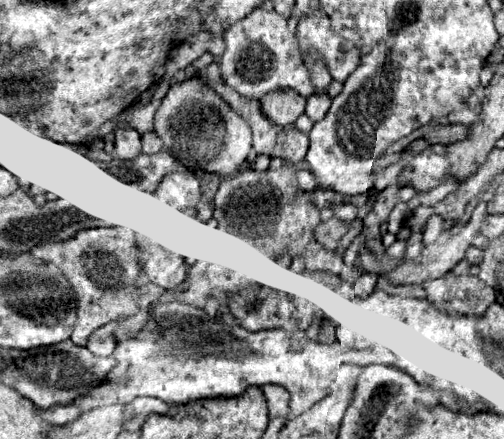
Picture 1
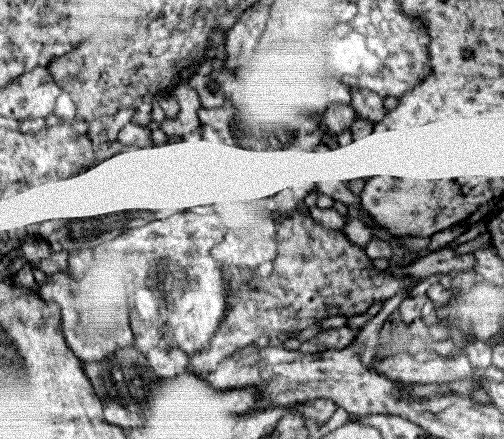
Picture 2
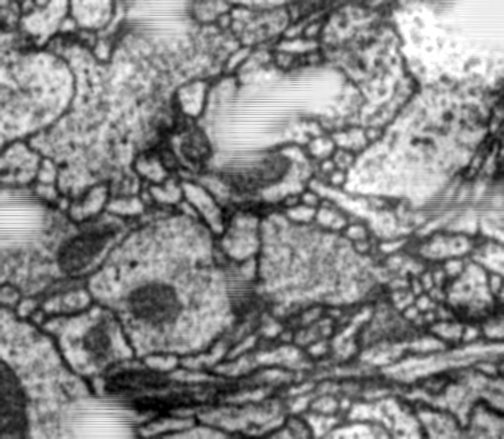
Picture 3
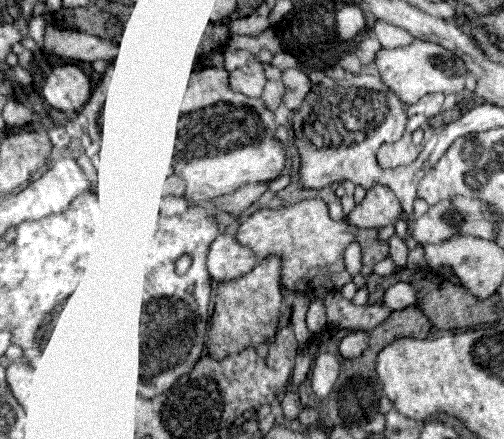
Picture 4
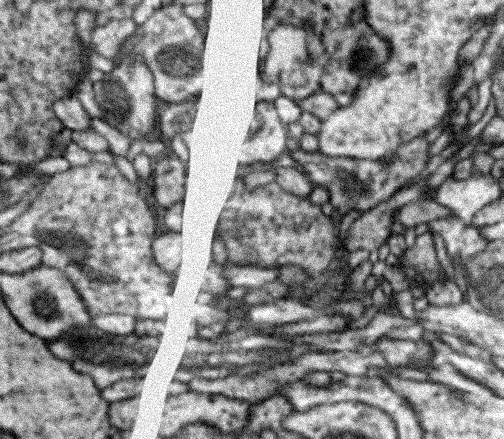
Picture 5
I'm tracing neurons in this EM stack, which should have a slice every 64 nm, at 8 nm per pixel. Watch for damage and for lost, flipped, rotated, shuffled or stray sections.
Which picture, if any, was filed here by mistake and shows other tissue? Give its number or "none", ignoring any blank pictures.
4

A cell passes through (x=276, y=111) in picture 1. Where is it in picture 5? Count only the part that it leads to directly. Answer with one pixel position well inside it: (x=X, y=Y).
(x=288, y=112)

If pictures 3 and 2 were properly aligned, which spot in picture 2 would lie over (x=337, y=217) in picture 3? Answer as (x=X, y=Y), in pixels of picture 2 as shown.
(x=356, y=229)

